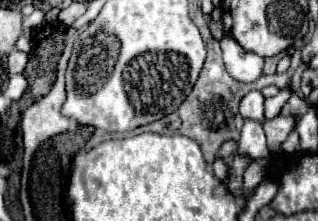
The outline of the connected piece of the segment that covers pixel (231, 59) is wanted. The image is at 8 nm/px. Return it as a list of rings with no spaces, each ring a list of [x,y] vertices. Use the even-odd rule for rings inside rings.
[[[225,35],[221,39],[221,49],[223,49],[223,61],[231,77],[239,81],[255,81],[263,73],[263,57],[245,51],[233,37]]]

